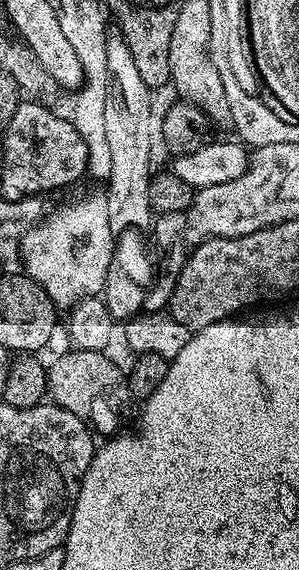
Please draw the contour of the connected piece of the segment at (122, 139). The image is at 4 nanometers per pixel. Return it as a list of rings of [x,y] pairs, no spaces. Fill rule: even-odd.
[[[119,33],[109,34],[106,45],[106,69],[108,70],[108,96],[106,97],[106,138],[110,144],[110,177],[106,181],[108,195],[106,202],[109,211],[110,229],[113,233],[133,229],[151,228],[154,223],[152,199],[148,195],[150,186],[150,170],[148,162],[152,159],[152,135],[154,139],[154,119],[152,123],[152,99],[146,81],[142,81],[142,73],[138,73],[138,65],[134,65],[134,53],[126,45],[124,36]]]

